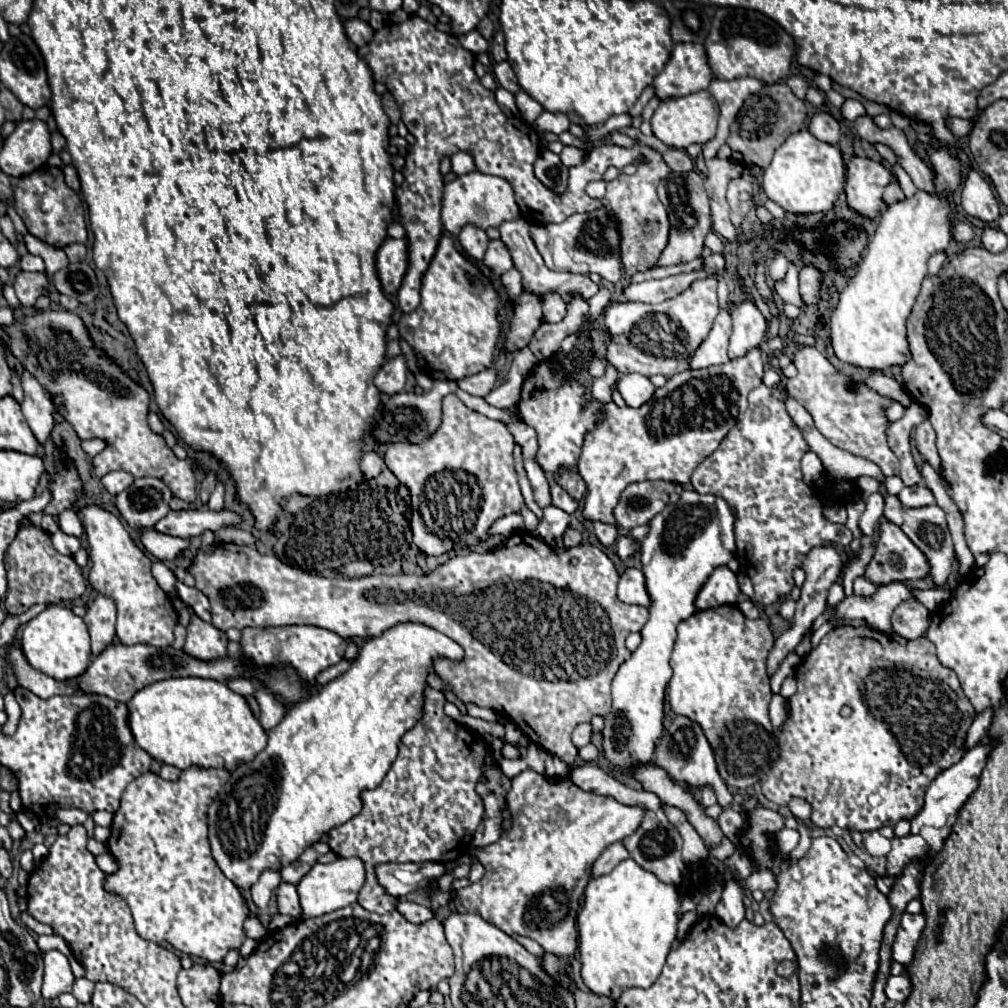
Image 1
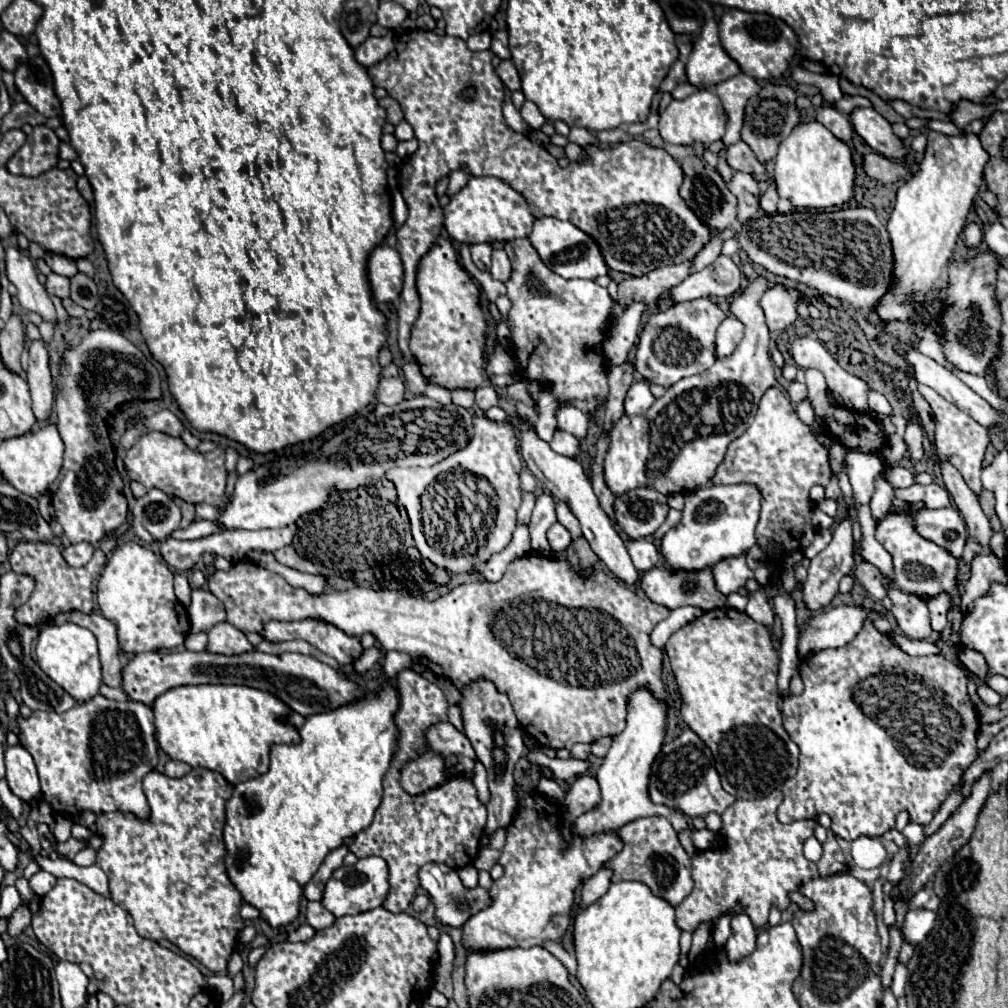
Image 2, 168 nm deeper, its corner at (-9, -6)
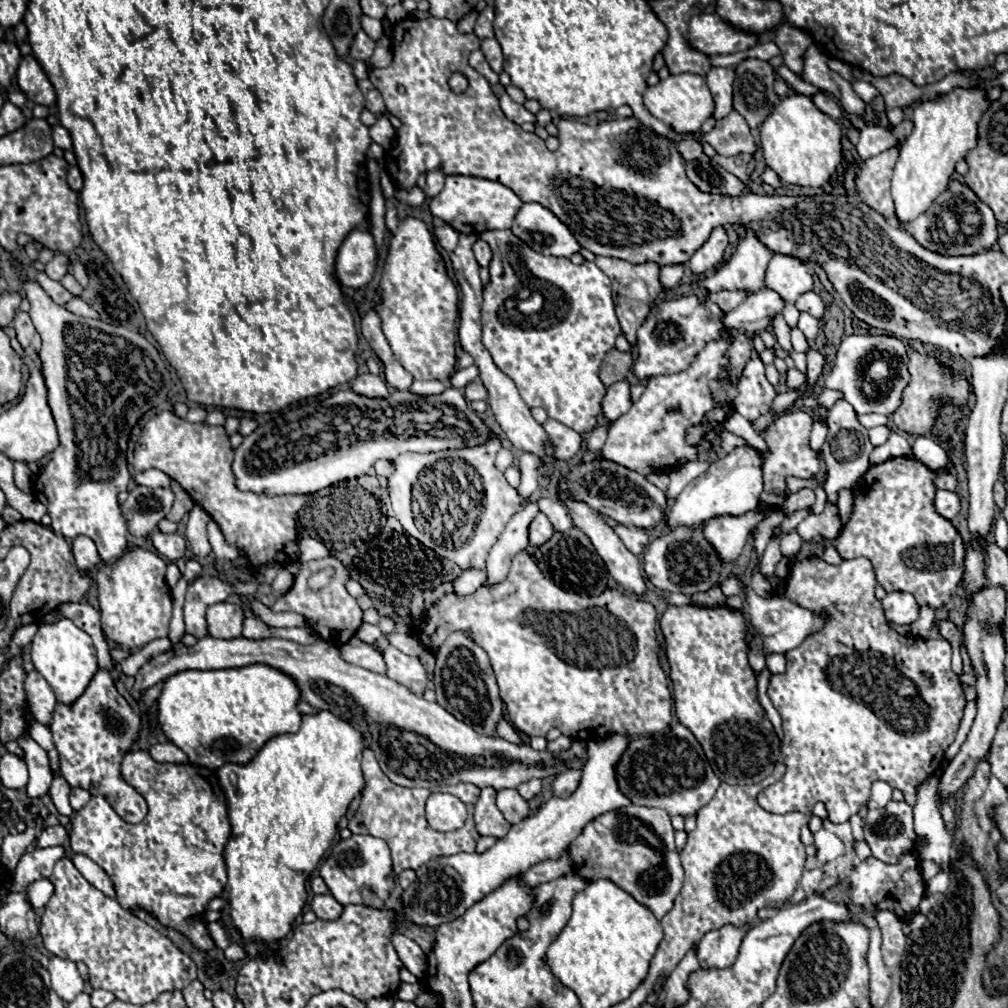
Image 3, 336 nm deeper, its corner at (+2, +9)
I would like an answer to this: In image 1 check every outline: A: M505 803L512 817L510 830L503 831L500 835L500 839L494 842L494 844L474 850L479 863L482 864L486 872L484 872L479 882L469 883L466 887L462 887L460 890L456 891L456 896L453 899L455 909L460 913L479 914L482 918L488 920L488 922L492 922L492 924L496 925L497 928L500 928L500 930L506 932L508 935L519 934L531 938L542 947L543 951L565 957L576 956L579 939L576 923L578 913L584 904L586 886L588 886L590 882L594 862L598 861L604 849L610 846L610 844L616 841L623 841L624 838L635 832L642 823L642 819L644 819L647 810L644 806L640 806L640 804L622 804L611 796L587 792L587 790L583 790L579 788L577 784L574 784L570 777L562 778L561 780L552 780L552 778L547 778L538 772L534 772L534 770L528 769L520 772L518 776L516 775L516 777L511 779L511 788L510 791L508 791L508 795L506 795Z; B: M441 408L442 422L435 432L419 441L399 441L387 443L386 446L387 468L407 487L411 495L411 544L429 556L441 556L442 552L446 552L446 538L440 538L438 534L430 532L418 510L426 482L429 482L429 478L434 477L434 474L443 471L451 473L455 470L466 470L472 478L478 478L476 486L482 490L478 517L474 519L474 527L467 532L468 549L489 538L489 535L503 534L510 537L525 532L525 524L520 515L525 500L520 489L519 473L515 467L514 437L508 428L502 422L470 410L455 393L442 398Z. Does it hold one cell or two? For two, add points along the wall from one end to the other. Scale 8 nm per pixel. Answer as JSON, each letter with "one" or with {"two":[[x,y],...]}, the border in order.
{"A":"one","B":{"two":[[519,513],[510,513],[499,517],[489,527],[489,534]]}}

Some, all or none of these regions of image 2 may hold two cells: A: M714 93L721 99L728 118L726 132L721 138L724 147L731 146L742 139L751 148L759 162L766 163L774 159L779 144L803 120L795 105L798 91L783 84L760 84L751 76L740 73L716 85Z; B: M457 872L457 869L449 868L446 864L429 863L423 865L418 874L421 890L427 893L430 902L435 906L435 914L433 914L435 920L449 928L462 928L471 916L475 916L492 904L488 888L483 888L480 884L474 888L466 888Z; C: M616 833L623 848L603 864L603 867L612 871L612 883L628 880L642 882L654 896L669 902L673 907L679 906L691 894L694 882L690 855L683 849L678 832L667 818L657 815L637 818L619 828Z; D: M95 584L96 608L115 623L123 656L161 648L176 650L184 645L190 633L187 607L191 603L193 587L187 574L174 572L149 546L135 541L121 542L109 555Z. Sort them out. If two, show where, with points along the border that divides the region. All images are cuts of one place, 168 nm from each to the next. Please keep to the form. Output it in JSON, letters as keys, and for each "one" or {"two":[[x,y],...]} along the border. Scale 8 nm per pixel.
{"A":{"two":[[762,84],[760,90],[745,104],[744,121],[740,131],[742,138]]},"B":"one","C":"one","D":{"two":[[175,572],[173,575],[174,595],[186,607]]}}

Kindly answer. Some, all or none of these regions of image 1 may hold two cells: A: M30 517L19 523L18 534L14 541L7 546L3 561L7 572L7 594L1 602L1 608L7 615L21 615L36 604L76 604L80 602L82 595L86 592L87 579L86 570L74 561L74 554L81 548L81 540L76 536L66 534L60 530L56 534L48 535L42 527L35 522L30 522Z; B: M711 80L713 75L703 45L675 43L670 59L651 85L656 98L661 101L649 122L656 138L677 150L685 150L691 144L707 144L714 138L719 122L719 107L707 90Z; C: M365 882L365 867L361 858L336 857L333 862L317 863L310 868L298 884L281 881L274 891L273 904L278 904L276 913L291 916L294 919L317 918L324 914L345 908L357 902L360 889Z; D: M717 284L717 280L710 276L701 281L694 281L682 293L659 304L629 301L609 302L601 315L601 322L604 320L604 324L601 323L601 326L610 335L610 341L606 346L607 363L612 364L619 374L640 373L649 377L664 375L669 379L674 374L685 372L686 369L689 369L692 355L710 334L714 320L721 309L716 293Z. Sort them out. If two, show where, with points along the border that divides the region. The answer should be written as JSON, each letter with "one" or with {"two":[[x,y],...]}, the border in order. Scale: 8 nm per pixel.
{"A":{"two":[[51,535],[50,540],[53,546],[60,553],[72,556]]},"B":{"two":[[706,89],[699,89],[679,97],[671,96],[661,101]]},"C":{"two":[[296,885],[295,890],[301,918]]},"D":"one"}

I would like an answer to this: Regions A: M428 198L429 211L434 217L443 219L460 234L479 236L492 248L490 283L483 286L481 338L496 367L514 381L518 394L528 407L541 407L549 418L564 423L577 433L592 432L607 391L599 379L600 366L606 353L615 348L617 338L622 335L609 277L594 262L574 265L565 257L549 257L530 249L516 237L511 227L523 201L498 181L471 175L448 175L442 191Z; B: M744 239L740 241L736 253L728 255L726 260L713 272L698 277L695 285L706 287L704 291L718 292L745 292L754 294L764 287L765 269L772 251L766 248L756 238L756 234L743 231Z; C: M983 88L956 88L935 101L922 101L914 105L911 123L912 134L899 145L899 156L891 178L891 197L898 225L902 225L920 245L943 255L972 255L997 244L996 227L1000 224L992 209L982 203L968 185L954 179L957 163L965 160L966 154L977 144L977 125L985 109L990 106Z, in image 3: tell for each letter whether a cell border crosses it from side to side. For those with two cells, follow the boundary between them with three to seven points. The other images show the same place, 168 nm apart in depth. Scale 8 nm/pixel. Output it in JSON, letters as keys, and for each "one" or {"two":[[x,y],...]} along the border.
{"A":{"two":[[510,230],[507,228],[488,229],[478,235]]},"B":"one","C":{"two":[[953,178],[948,188],[925,212],[902,225]]}}

